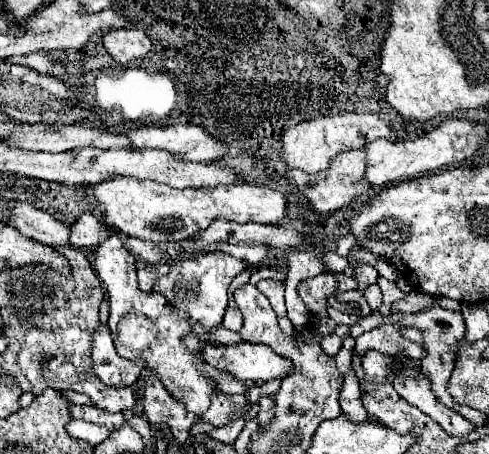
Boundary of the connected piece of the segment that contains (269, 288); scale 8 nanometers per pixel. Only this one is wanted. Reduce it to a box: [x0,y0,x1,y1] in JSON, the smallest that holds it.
[256,280,286,316]

